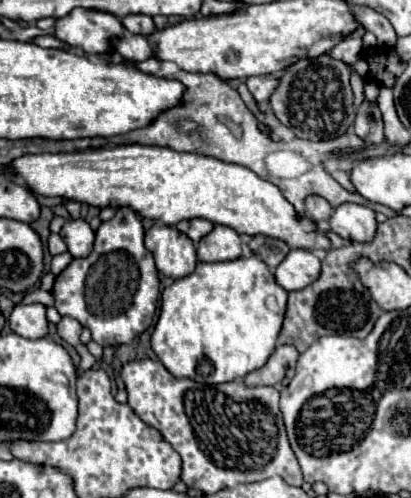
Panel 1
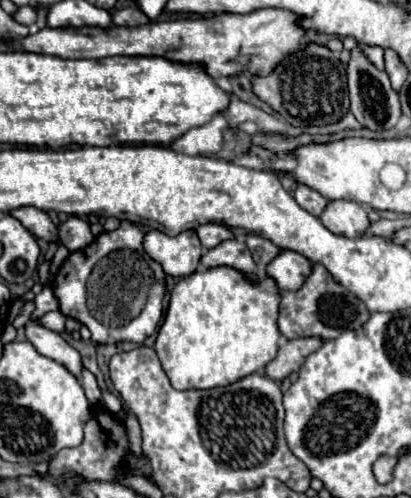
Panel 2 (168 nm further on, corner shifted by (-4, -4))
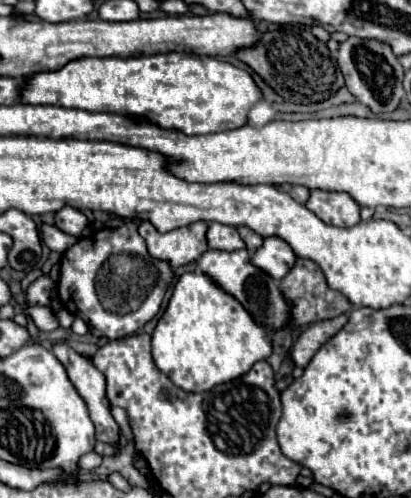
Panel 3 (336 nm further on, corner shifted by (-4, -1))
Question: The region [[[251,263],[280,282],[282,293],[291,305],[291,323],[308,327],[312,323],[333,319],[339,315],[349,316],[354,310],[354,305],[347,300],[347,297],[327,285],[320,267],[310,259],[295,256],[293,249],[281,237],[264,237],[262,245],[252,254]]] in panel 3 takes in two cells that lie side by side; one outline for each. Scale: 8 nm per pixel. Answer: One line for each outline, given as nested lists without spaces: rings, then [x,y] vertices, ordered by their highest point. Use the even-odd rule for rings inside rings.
[[[277,236],[264,237],[262,245],[251,256],[255,267],[269,273],[278,282],[289,273],[295,261],[293,249]]]
[[[296,256],[295,264],[280,281],[280,288],[288,304],[291,305],[291,323],[298,326],[308,327],[312,323],[333,319],[344,314],[349,316],[354,310],[354,305],[347,300],[347,297],[327,285],[320,267],[310,259]]]

